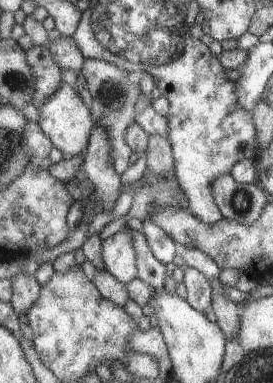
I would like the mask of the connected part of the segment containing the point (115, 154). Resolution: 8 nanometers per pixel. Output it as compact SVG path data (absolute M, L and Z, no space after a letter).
M85 58L79 72L86 79L85 87L91 95L90 113L93 114L94 121L103 124L105 128L107 142L111 147L109 162L120 176L130 165L128 156L131 153L131 149L124 141L124 134L125 129L134 122L135 118L134 104L139 96L139 91L135 84L138 75L129 74L111 63L94 58Z

